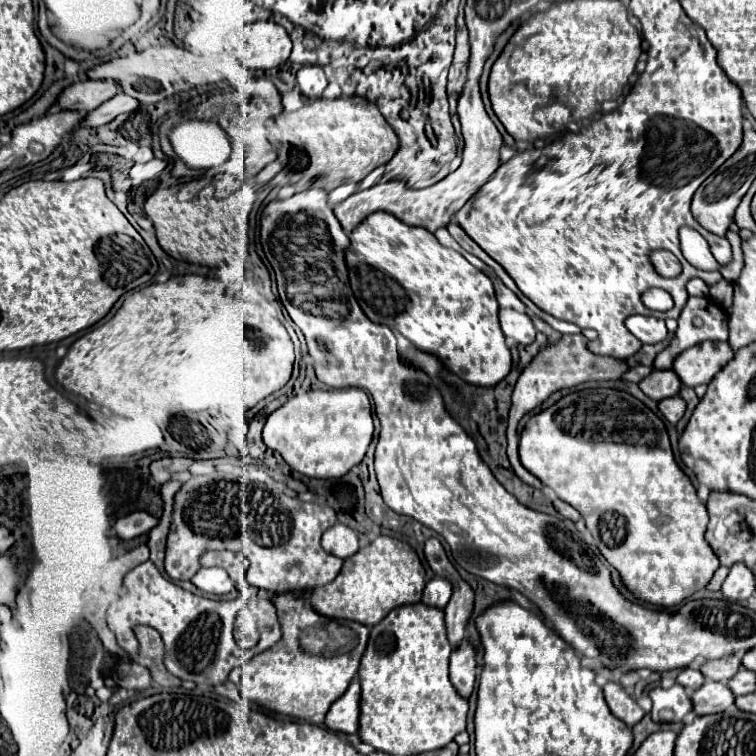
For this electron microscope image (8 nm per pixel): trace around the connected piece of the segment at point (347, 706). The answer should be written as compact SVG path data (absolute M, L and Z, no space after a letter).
M355 677L351 681L351 685L347 687L347 691L341 695L339 701L335 701L325 717L325 725L331 729L331 731L337 731L337 733L357 733L359 729L359 677Z

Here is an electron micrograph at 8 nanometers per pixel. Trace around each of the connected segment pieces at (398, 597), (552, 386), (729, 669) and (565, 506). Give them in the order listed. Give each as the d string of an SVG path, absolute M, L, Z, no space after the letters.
M377 537L371 545L359 549L353 557L349 557L343 563L341 573L331 583L327 583L327 587L313 589L309 599L315 611L319 611L321 615L349 619L373 627L391 609L419 603L423 587L425 569L411 545L391 537Z
M565 335L561 341L557 341L553 345L547 345L547 347L543 347L539 351L539 355L533 359L533 363L519 377L519 381L515 385L515 391L513 391L513 405L511 405L511 411L509 411L509 427L507 427L509 447L507 447L507 457L509 457L511 467L513 467L513 471L517 473L519 479L523 479L525 483L529 483L529 485L533 485L537 489L543 487L541 481L535 475L531 475L521 465L521 461L519 461L519 453L517 453L517 423L519 423L519 419L527 411L531 411L533 407L541 405L557 389L573 387L573 385L579 385L579 383L585 383L585 381L621 379L623 371L627 371L627 365L621 363L619 359L613 359L613 357L607 357L607 355L595 355L595 353L587 351L587 339L585 339L585 335Z
M717 659L717 661L709 661L701 665L701 671L707 679L713 681L721 681L721 683L729 683L731 677L739 671L741 661L739 659Z
M555 499L555 501L553 501L553 505L555 505L555 509L557 509L563 517L571 519L573 523L577 523L577 521L579 521L579 513L577 513L569 503L565 503L565 501L561 501L561 499Z

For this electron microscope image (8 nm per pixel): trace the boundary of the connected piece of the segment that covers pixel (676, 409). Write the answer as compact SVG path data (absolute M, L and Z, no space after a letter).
M677 395L677 397L671 397L671 399L665 399L659 403L659 411L663 413L663 417L669 421L669 423L677 423L683 413L685 413L685 401Z

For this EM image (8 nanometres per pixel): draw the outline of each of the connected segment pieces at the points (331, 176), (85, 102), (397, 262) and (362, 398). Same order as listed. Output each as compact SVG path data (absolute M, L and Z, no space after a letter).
M363 97L315 99L299 111L267 119L265 129L289 183L297 191L313 187L331 191L343 183L359 183L375 167L387 163L399 147L391 125L379 109Z
M89 79L89 81L67 87L61 93L57 103L63 109L93 111L107 99L119 95L119 91L121 91L121 85L115 79Z
M371 213L363 223L359 223L349 235L351 245L345 249L345 263L349 269L349 283L353 295L361 309L367 313L367 305L371 311L381 317L393 331L399 331L407 337L417 349L439 357L439 361L461 377L467 383L489 387L491 383L499 383L511 371L511 353L505 345L503 331L499 329L497 319L497 299L493 291L491 279L473 267L461 253L451 247L445 247L437 241L437 237L423 227L411 227L399 221L391 213Z
M363 389L303 391L275 409L263 427L263 441L281 453L291 469L307 477L337 479L359 465L373 437L369 397Z

